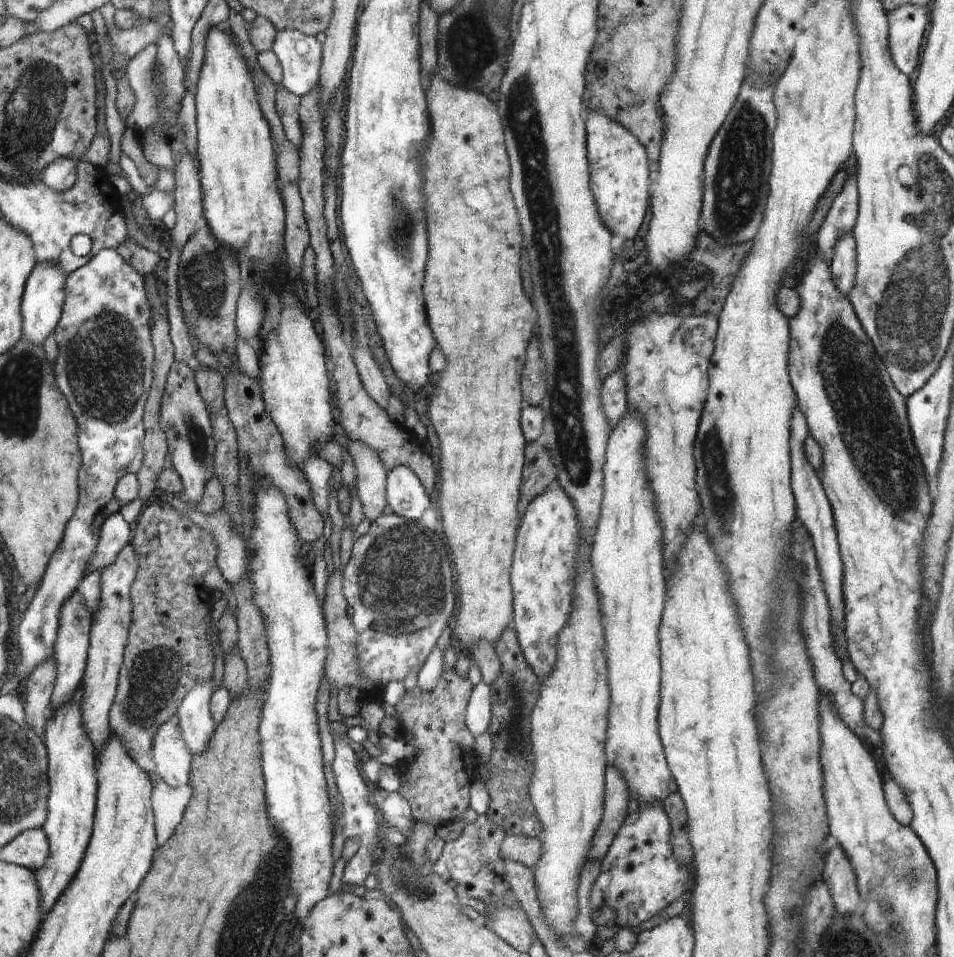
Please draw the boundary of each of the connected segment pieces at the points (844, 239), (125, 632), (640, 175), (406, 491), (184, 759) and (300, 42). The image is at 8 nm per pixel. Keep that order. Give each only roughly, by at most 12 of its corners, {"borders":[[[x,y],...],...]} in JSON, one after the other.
{"borders":[[[852,231],[840,233],[829,267],[835,285],[846,296],[857,269]],[[129,542],[99,578],[82,682],[98,756],[133,615]],[[585,109],[589,184],[614,236],[632,240],[650,200],[646,151]],[[387,471],[393,512],[418,520],[432,504],[416,473]],[[176,716],[152,744],[156,774],[172,788],[190,784],[193,754]],[[277,30],[282,84],[304,96],[320,80],[321,43]]]}

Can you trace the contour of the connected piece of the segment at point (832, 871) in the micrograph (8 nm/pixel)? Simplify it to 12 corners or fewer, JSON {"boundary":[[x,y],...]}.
{"boundary":[[832,841],[821,878],[837,914],[860,914],[856,875]]}

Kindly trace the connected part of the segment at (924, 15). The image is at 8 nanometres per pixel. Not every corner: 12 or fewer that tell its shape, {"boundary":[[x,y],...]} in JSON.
{"boundary":[[926,7],[887,12],[888,44],[907,77],[920,62]]}

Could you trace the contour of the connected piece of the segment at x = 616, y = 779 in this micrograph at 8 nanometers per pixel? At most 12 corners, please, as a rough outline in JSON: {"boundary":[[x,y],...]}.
{"boundary":[[614,765],[607,766],[604,818],[593,836],[588,863],[598,865],[623,826],[629,789]]}

